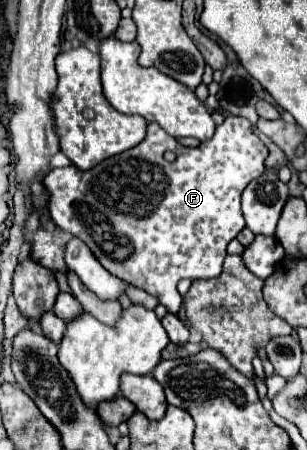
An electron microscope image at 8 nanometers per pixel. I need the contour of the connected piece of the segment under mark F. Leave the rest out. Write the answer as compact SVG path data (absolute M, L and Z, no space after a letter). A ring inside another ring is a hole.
M226 116L226 120L216 126L214 136L196 148L186 148L176 138L170 138L158 124L148 124L148 134L138 146L100 162L92 170L78 170L76 166L54 168L44 176L42 184L50 194L48 214L60 230L86 242L110 274L156 296L168 312L178 316L182 296L176 284L182 278L220 276L228 242L246 226L240 210L242 190L264 172L266 156L268 148L242 116ZM166 150L176 154L174 162L164 160Z

